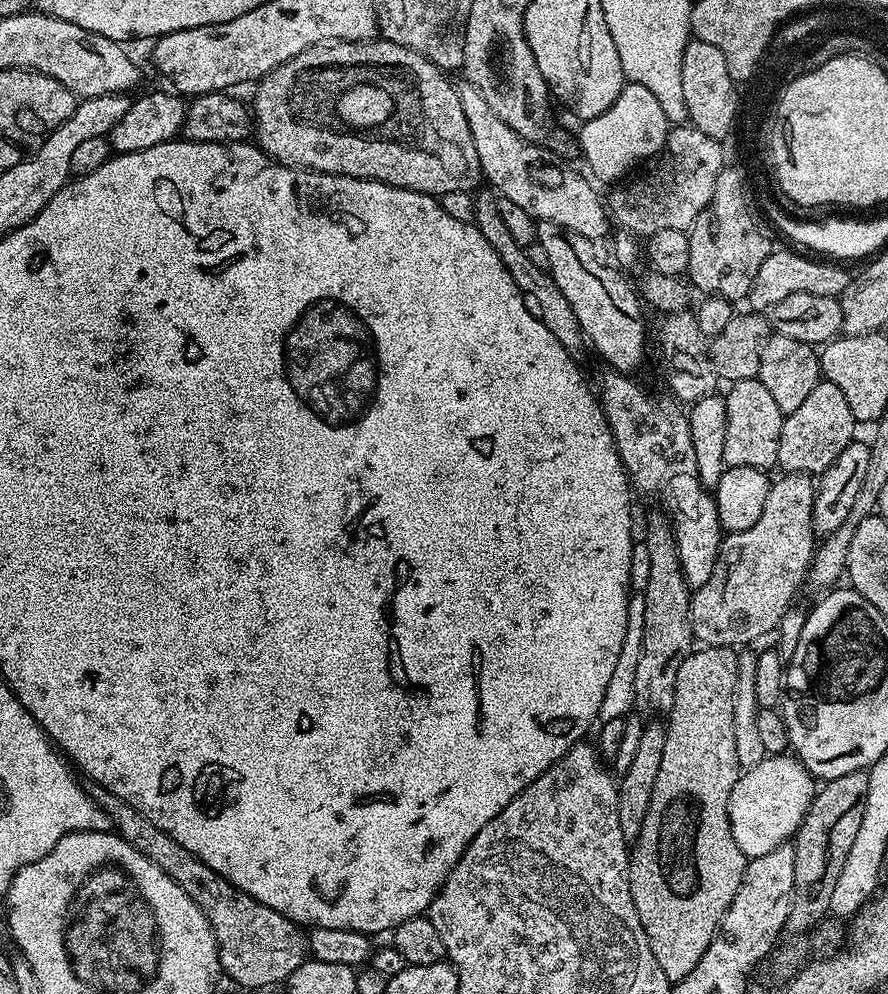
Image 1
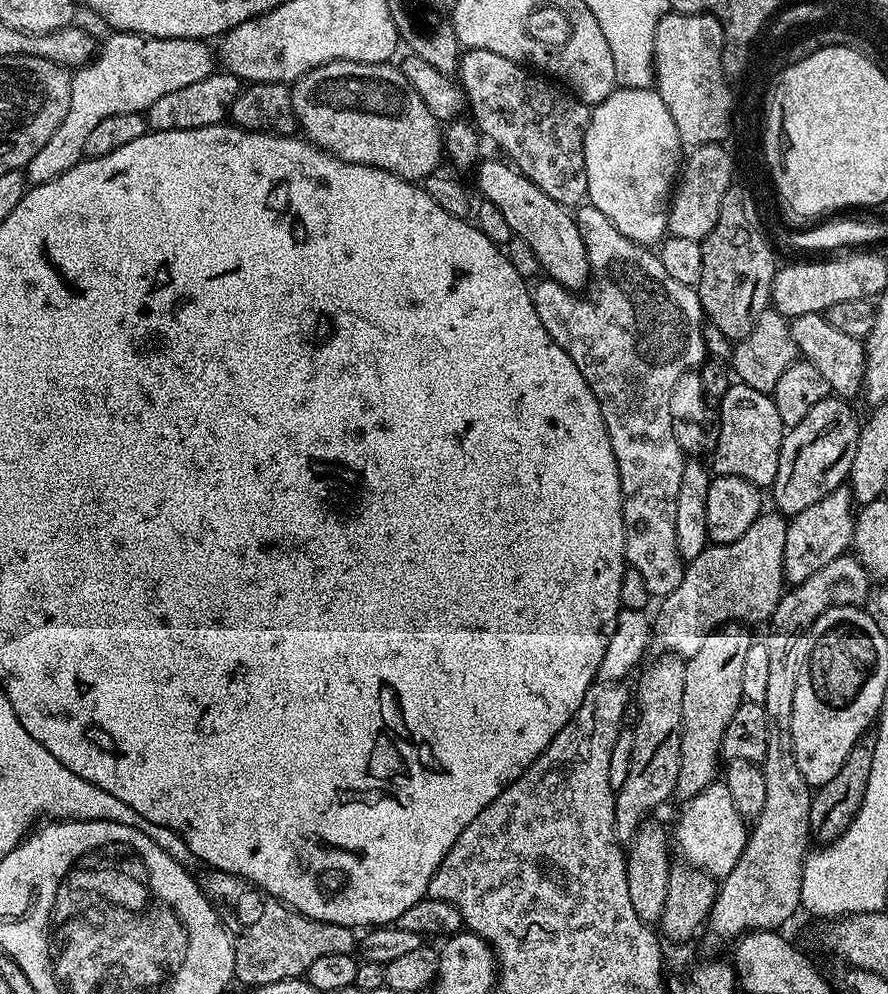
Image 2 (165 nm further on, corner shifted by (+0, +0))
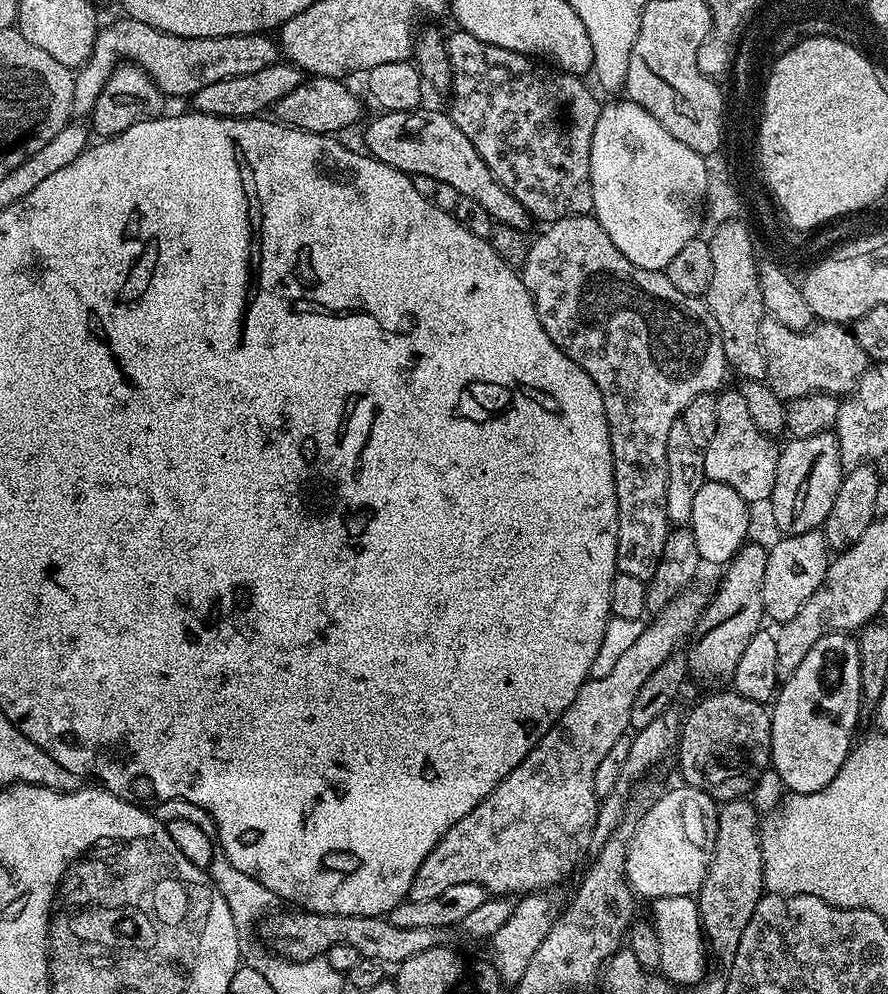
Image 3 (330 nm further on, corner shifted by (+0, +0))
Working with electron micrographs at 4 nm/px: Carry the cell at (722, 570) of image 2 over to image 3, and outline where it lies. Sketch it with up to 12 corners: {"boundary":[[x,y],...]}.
{"boundary":[[681,592],[426,854],[458,882],[552,890],[596,821],[594,770],[646,678],[693,635]]}

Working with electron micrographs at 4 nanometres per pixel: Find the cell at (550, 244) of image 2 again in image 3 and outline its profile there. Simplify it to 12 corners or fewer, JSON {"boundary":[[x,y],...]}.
{"boundary":[[447,111],[384,112],[367,155],[438,178],[496,224],[534,221]]}

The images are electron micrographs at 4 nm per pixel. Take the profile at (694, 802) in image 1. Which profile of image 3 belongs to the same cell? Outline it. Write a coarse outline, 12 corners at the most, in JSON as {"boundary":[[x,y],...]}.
{"boundary":[[768,548],[728,561],[686,652],[693,677],[727,681],[765,623]]}

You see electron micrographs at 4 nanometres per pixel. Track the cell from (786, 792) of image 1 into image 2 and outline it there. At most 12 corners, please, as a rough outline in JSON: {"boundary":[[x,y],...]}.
{"boundary":[[723,782],[683,801],[683,863],[723,878],[750,835]]}

